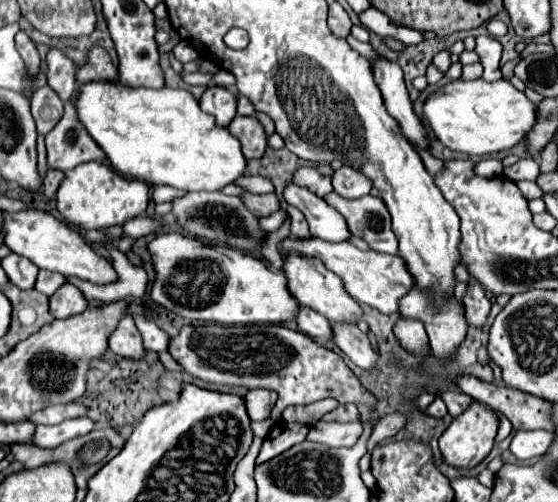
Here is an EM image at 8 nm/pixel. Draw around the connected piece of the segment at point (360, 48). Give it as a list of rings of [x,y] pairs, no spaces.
[[[350,35],[346,41],[348,41],[348,45],[350,45],[354,51],[358,51],[360,55],[364,55],[370,63],[376,63],[376,61],[378,61],[378,55],[374,53],[374,49],[372,49],[368,43],[360,43],[360,41],[356,41],[352,35]]]

